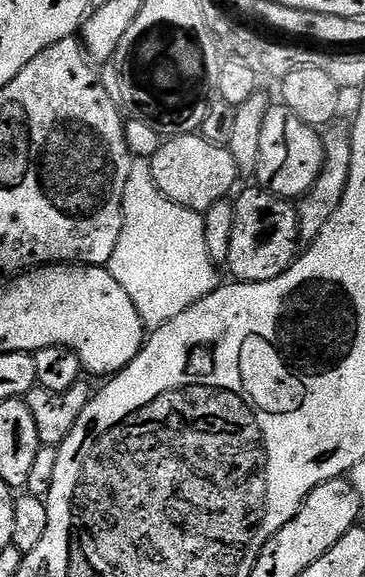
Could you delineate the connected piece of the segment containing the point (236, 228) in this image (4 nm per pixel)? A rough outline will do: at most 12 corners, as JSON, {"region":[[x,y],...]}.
{"region":[[252,186],[233,200],[226,271],[248,284],[300,255],[292,201]]}

